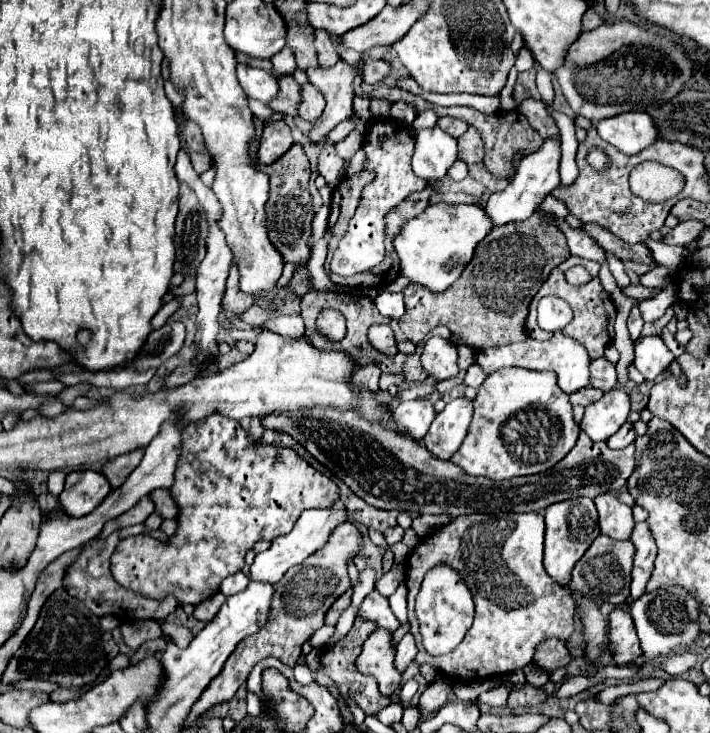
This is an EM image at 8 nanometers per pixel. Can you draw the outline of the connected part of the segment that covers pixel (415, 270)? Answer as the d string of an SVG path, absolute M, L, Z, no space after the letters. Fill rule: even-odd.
M440 202L428 206L418 218L406 222L398 238L394 238L402 274L412 282L430 288L432 292L444 292L458 280L466 264L472 260L476 244L492 230L492 226L492 220L486 216L480 204Z

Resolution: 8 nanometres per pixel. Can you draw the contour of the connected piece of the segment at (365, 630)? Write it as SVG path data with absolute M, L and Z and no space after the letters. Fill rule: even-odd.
M358 618L358 620L354 622L352 630L350 630L344 638L340 638L340 640L334 642L332 646L328 646L328 650L322 652L322 656L320 656L322 668L318 668L318 672L326 674L326 676L330 676L330 678L334 680L334 684L336 684L336 688L338 688L338 692L340 692L342 698L344 698L346 702L348 702L350 698L356 700L358 708L360 708L364 714L376 714L376 712L380 712L384 706L390 704L390 698L386 698L386 696L380 694L376 678L370 676L370 674L362 674L362 672L356 668L356 658L360 656L366 638L368 638L374 630L378 630L378 624L376 624L376 622Z

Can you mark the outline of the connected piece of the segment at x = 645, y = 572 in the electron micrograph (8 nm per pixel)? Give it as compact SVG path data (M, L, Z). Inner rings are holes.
M646 522L637 523L637 532L633 531L631 540L636 547L636 554L631 572L630 599L636 600L646 592L646 584L654 570L657 546ZM636 533L637 540L634 539Z

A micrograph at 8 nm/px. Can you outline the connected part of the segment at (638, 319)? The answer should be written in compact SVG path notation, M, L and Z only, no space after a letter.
M635 306L631 310L627 320L628 331L630 336L633 337L633 339L631 339L633 342L641 337L643 325L644 320L642 319L638 306Z

